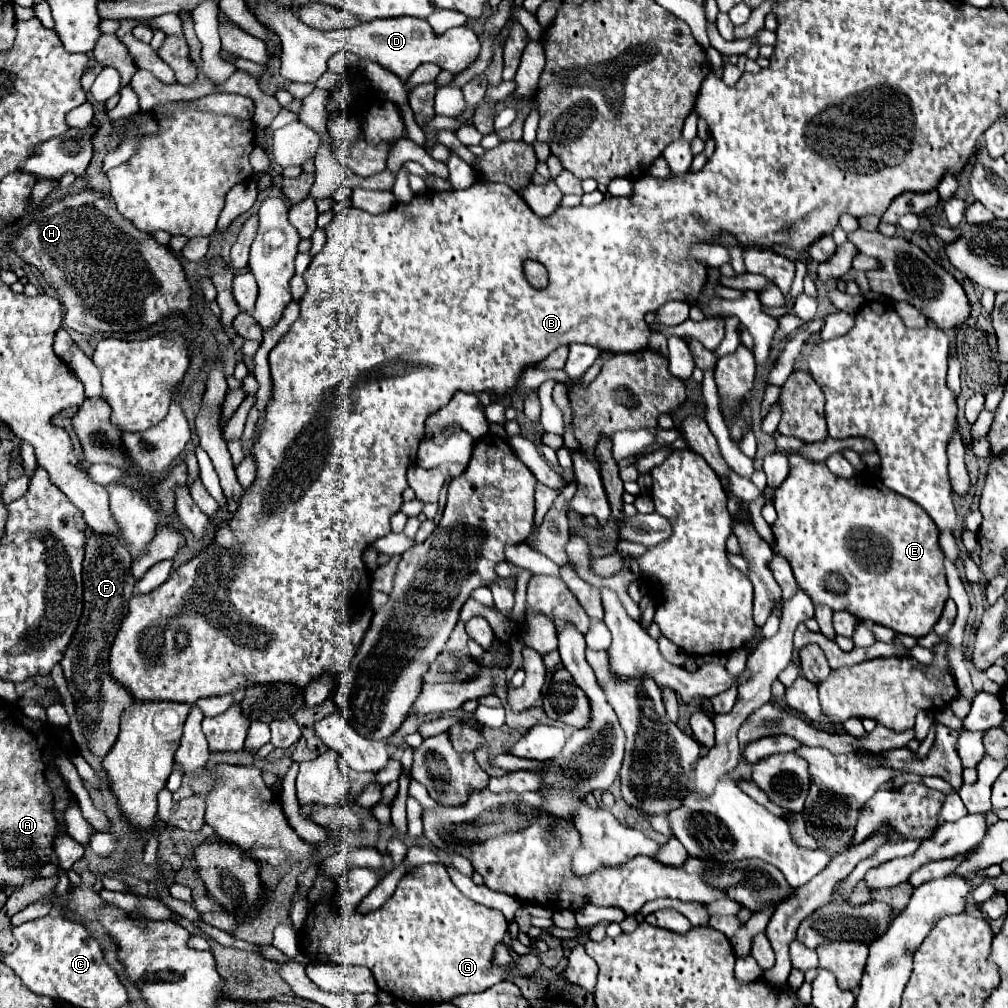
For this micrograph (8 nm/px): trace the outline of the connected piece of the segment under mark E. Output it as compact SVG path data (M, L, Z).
M798 453L788 455L788 461L790 473L772 499L778 517L770 525L774 535L770 547L788 559L798 587L810 593L814 605L826 605L832 611L844 609L862 621L872 621L916 639L930 633L950 595L944 553L938 545L938 527L926 511L914 501L886 489L874 473L842 479L832 475L824 463L814 463Z

